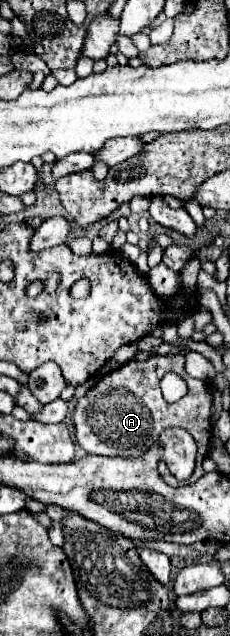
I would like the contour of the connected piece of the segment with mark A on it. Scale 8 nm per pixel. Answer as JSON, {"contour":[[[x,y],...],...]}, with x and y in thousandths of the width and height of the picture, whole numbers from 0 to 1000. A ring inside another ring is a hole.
{"contour":[[[639,566],[622,572],[543,572],[543,579],[509,579],[457,588],[422,601],[422,607],[404,607],[361,626],[343,626],[317,648],[326,686],[343,701],[378,714],[587,720],[622,708],[639,708],[665,698],[665,692],[683,692],[700,676],[778,670],[813,676],[857,695],[857,733],[839,748],[822,752],[822,758],[857,758],[891,745],[874,726],[909,711],[917,645],[926,645],[926,619],[909,613],[909,601],[813,591],[787,572],[674,572],[674,566]],[[726,585],[787,588],[822,607],[813,619],[761,635],[717,632],[691,610],[691,601]]]}

